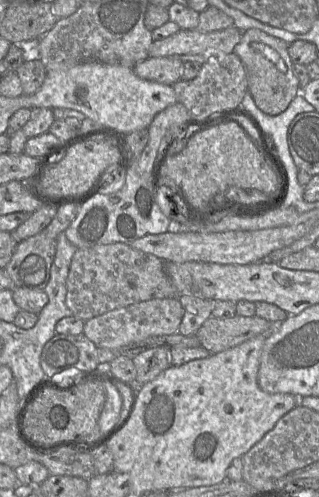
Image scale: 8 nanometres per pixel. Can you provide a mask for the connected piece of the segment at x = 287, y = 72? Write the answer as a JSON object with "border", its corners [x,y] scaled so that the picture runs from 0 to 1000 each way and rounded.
{"border":[[[784,56],[759,66],[752,85],[730,103],[759,123],[777,165],[777,185],[787,187],[803,213],[831,229],[865,233],[890,225],[912,203],[931,193],[950,193],[950,179],[918,143],[918,125],[903,107],[903,87],[884,78],[850,72],[812,58]]]}

